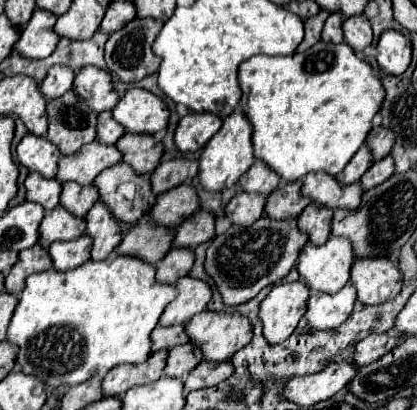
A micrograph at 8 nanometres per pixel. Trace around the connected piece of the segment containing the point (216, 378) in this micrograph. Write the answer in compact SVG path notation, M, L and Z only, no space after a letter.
M201 361L185 379L185 393L217 385L225 381L227 377L233 375L233 363L231 361L221 361L221 363L211 363L211 361Z

